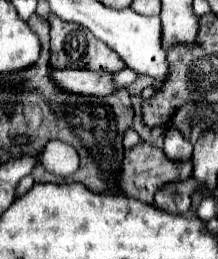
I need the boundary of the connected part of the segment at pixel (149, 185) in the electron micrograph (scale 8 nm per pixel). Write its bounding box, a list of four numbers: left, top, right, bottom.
[116,142,192,204]

